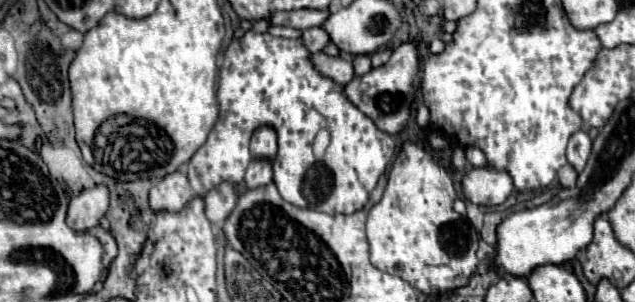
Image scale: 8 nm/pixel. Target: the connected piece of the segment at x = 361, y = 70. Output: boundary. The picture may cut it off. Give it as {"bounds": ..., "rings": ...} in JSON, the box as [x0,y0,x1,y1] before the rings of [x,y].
{"bounds":[353,55,371,75],"rings":[[[355,55],[353,57],[353,67],[355,75],[365,75],[371,71],[371,57],[369,55]]]}

